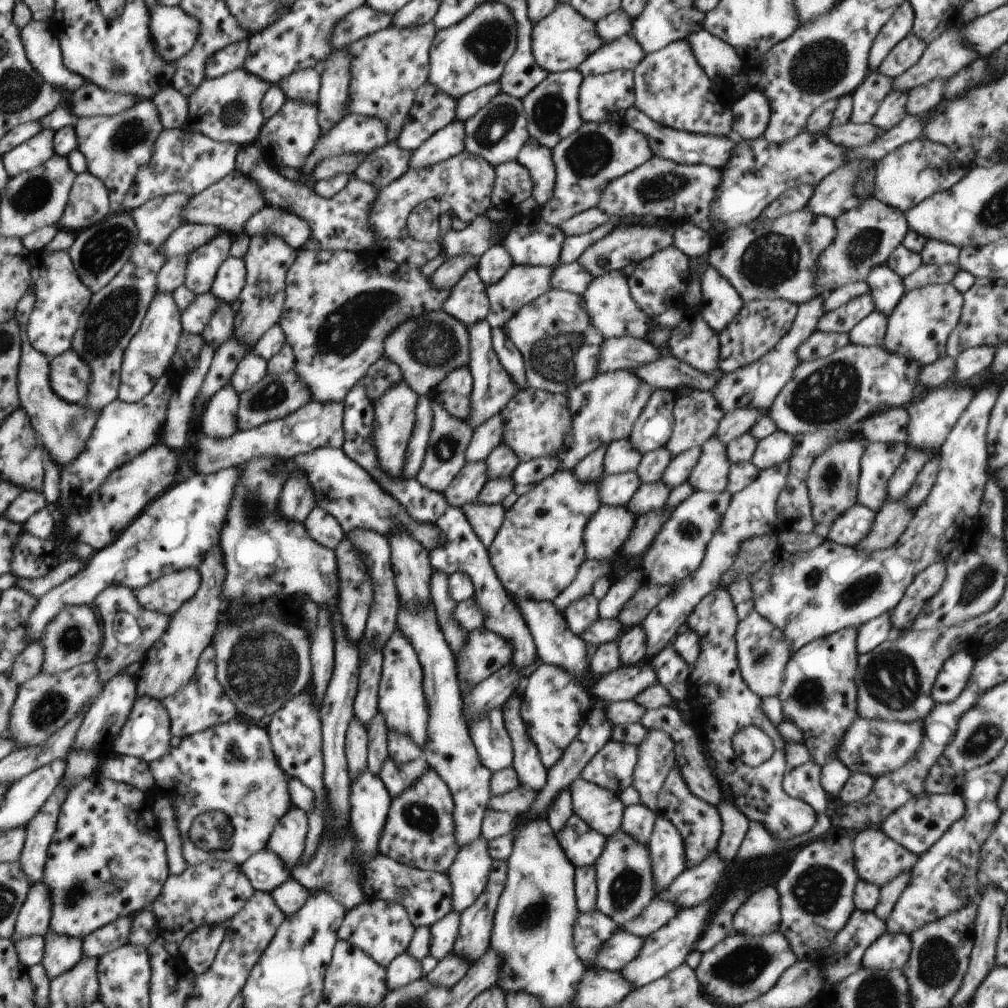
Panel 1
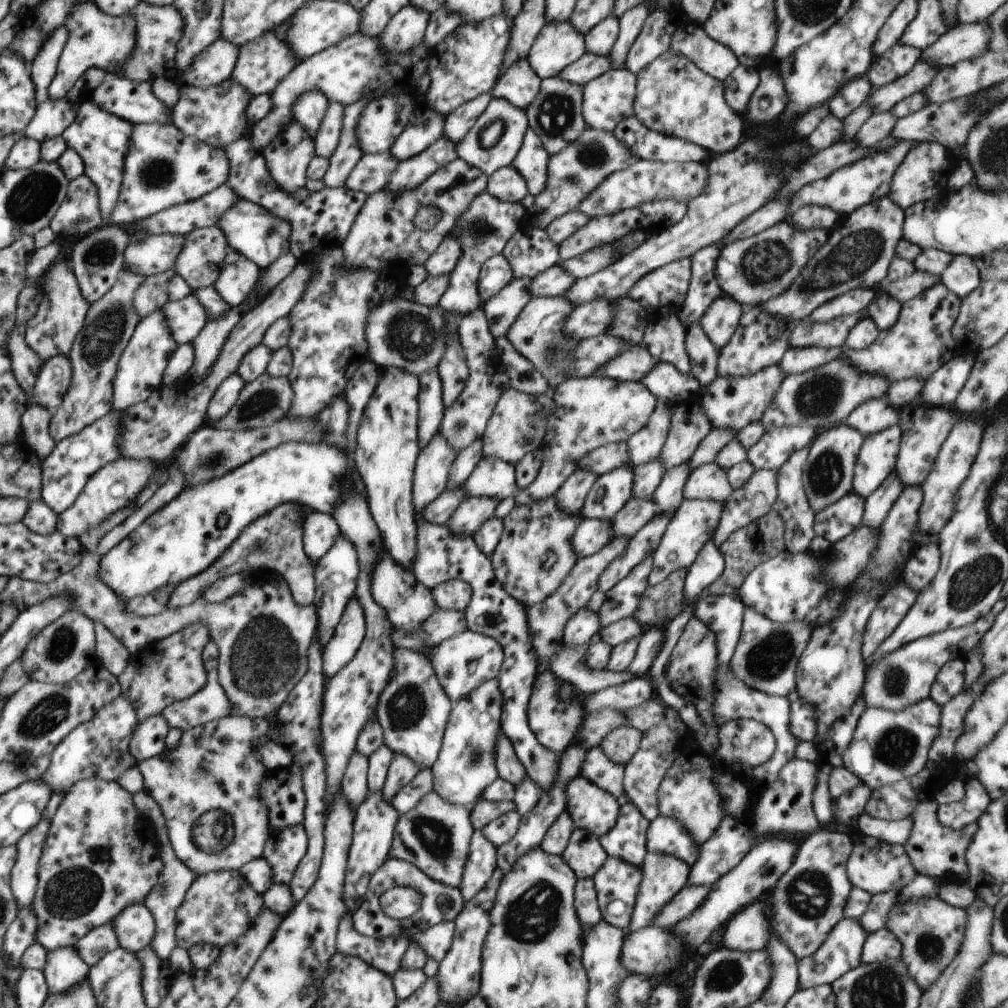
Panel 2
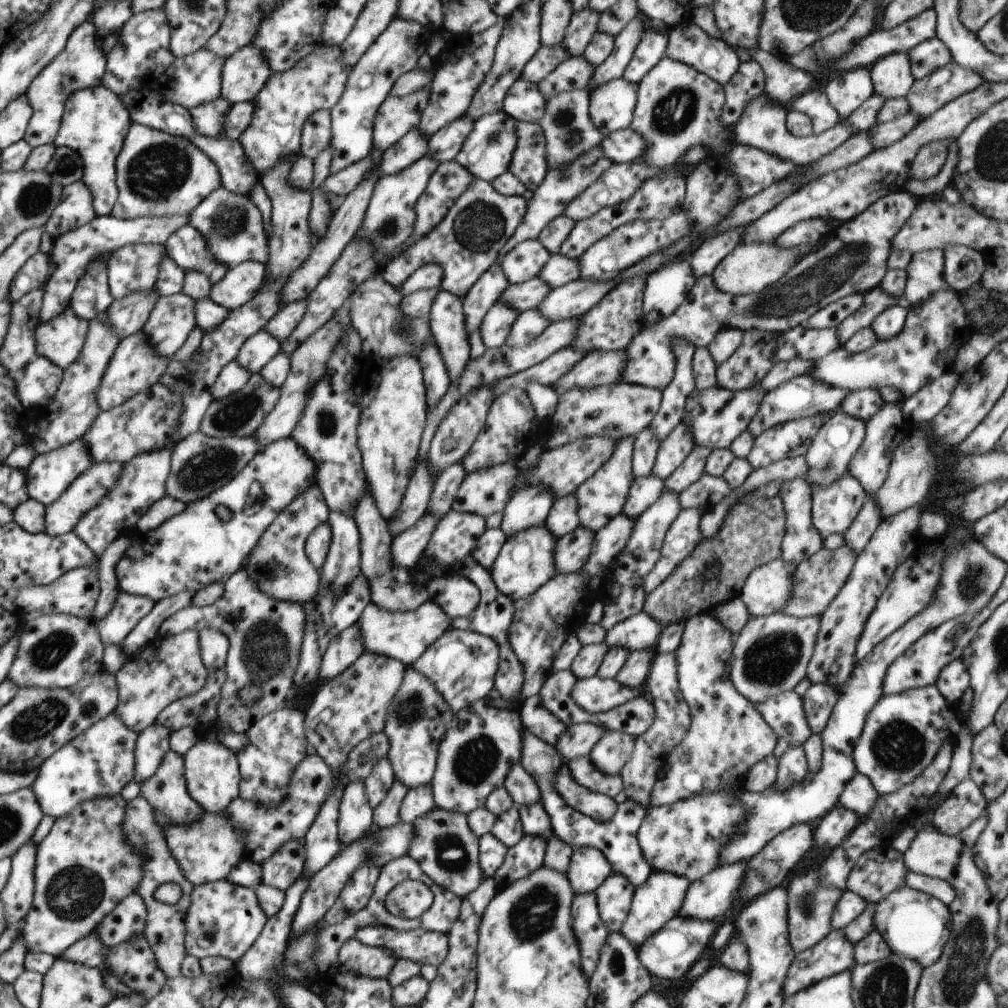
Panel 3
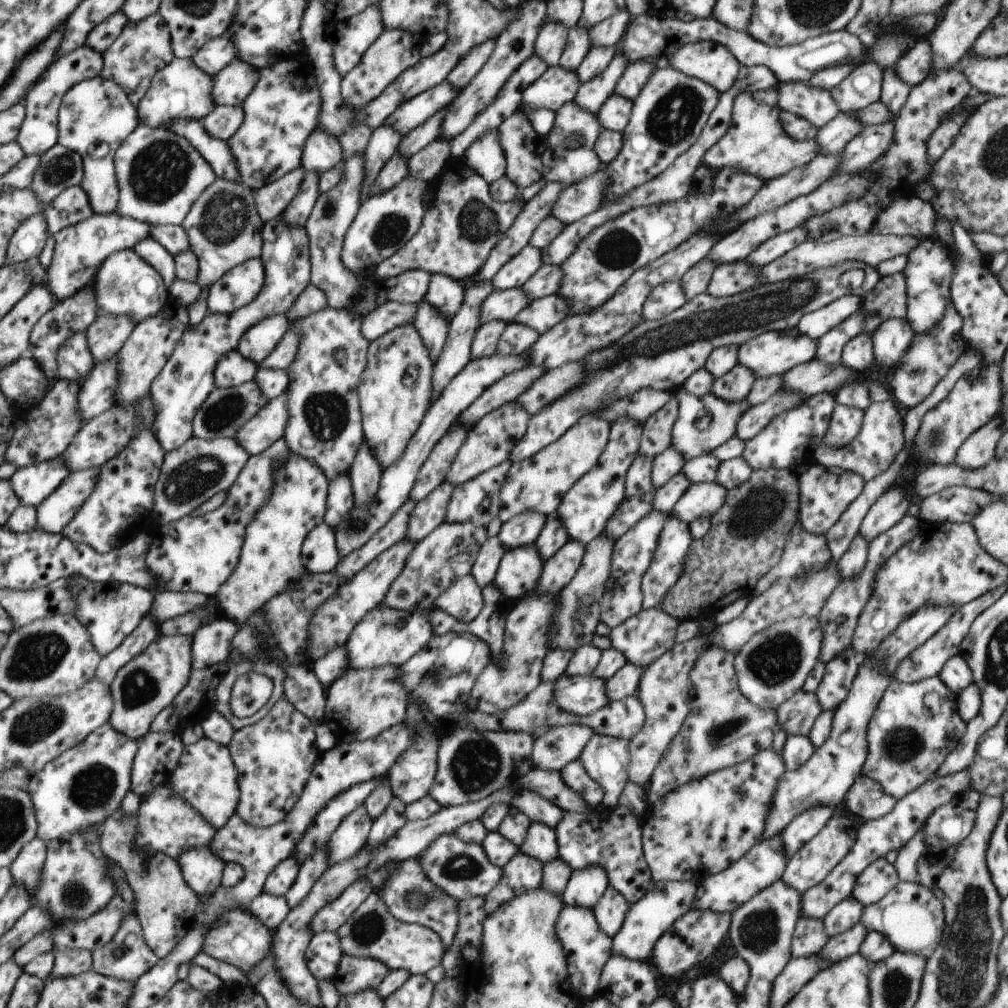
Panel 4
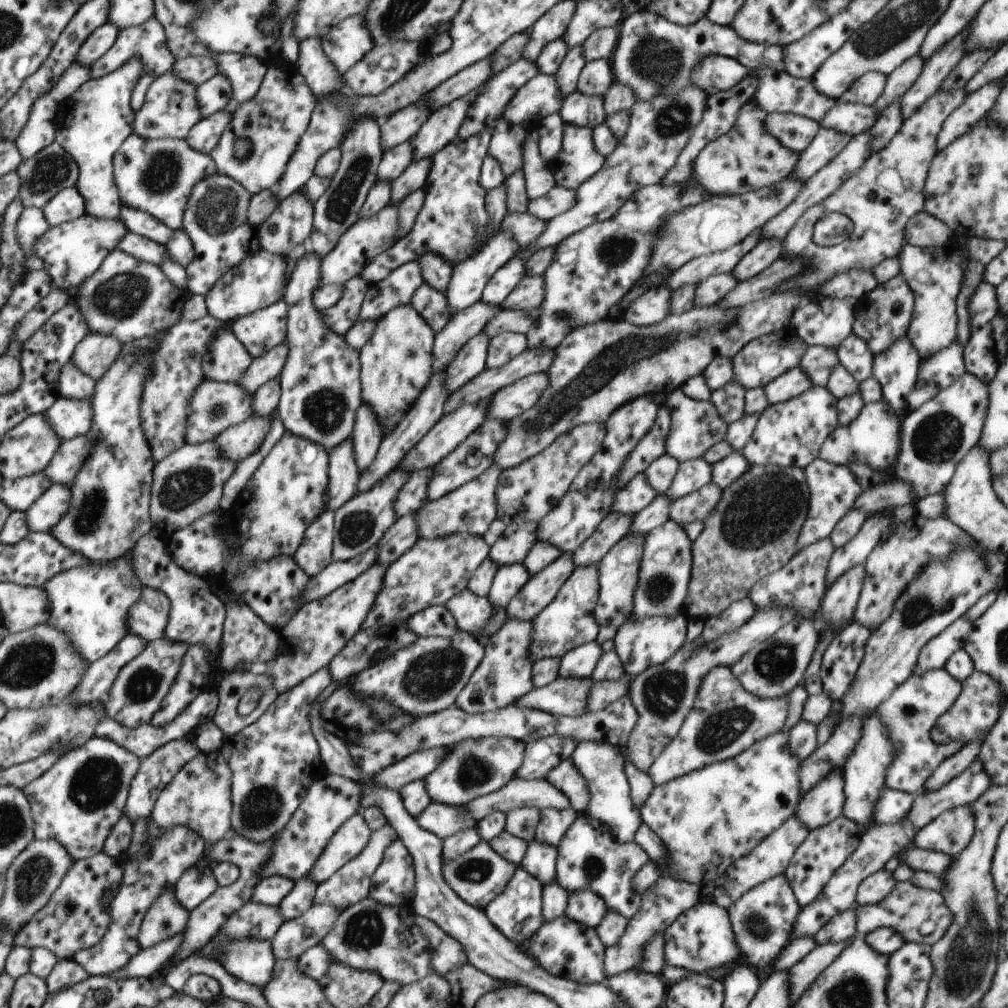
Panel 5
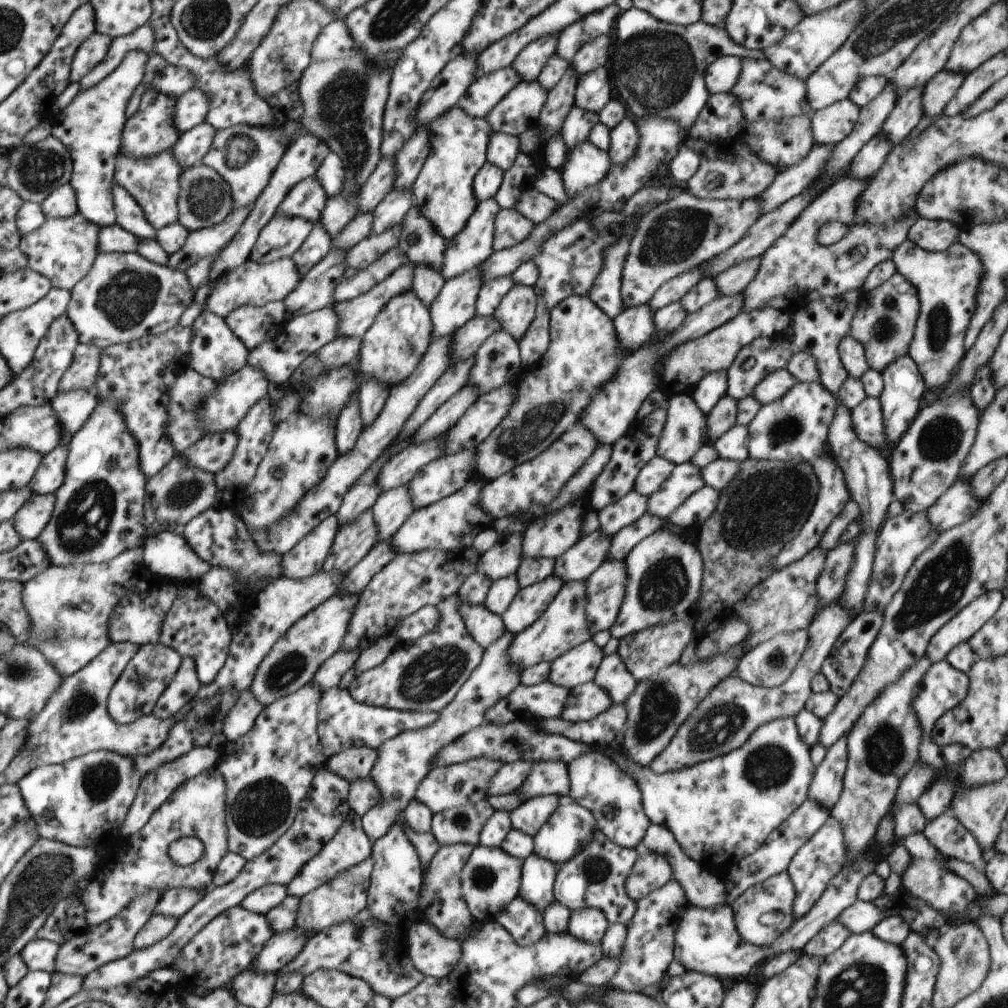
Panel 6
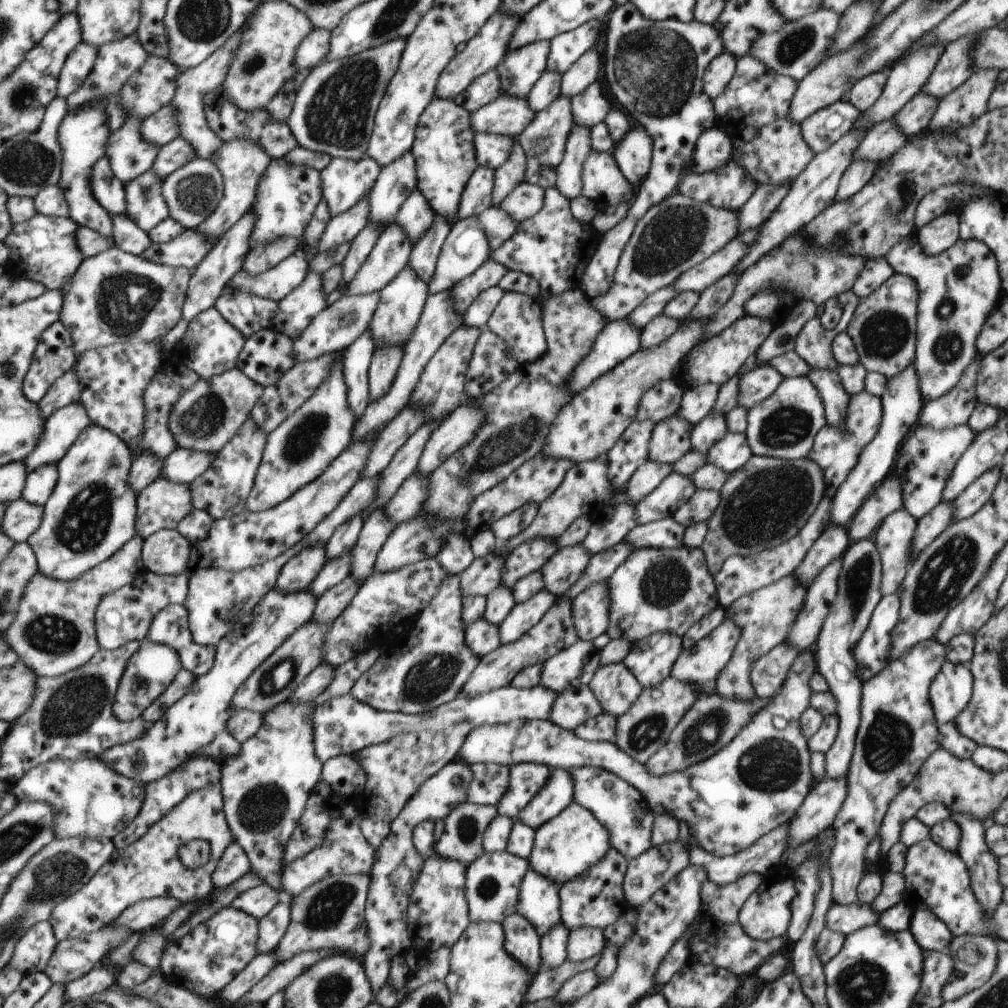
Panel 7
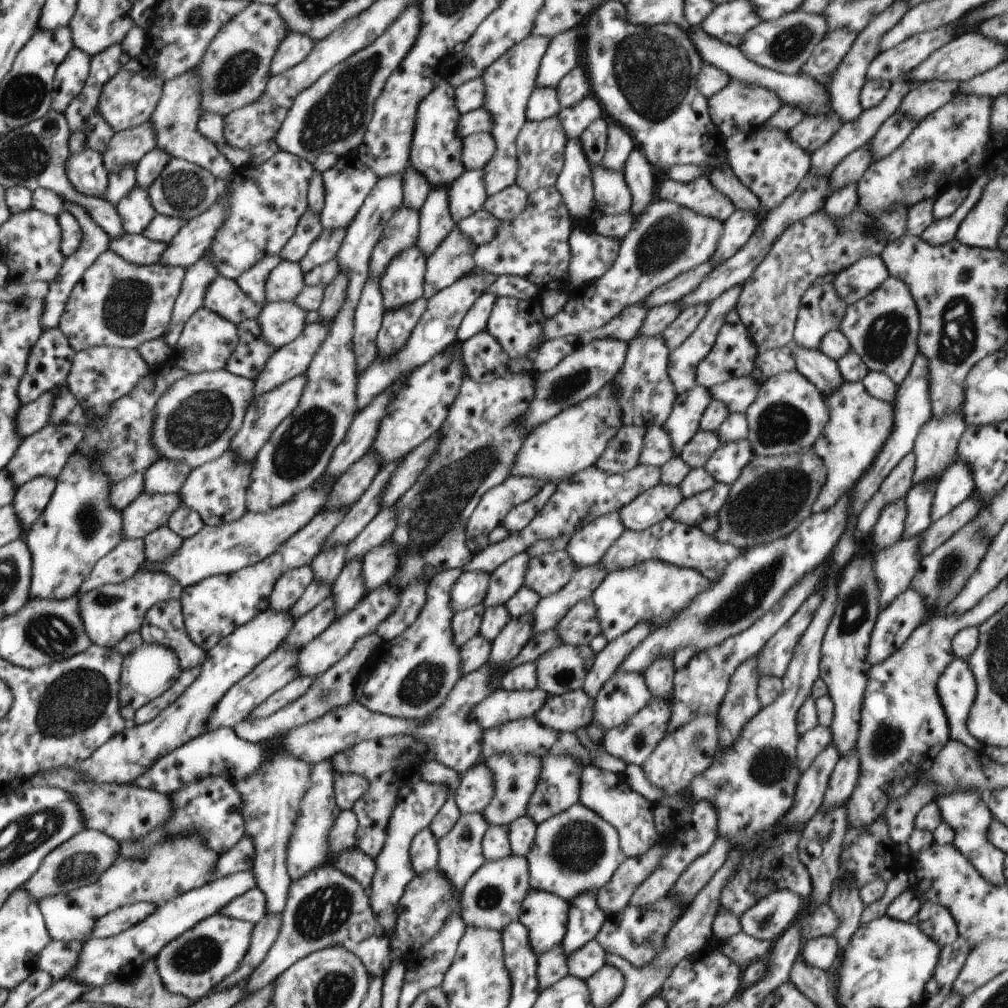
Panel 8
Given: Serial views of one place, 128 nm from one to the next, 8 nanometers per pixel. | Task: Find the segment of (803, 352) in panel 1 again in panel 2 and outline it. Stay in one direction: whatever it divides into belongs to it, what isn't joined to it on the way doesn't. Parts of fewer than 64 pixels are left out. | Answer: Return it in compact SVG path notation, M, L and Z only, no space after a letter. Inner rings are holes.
M835 347L834 349L800 348L788 349L783 355L779 368L786 374L792 375L804 373L820 368L820 366L838 359L845 347Z

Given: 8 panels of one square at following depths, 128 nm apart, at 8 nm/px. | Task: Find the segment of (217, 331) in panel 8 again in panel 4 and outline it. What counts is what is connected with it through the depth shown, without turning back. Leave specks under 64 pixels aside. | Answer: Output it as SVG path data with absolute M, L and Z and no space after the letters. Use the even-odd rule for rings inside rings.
M237 350L224 354L214 370L216 389L234 388L248 381L254 381L258 365L244 358Z

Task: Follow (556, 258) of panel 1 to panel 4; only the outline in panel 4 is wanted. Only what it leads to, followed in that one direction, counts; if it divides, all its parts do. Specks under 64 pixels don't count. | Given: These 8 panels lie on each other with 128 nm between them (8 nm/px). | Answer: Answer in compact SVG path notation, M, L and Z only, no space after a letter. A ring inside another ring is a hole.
M528 244L491 278L492 286L496 291L521 287L542 265L541 250Z

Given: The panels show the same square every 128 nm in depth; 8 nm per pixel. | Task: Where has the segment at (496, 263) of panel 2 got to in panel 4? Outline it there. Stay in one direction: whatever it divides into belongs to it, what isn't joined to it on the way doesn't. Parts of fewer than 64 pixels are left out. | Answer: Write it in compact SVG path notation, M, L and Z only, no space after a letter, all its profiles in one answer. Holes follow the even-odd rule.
M492 280L476 282L472 288L465 288L462 306L460 310L458 310L458 314L454 316L454 320L449 324L448 338L446 344L444 344L444 350L442 350L442 354L438 356L436 366L433 366L432 398L430 398L430 405L432 405L432 402L438 400L438 396L440 396L442 390L448 386L448 382L468 364L471 355L470 350L472 350L472 340L474 340L476 329L481 325L480 306L482 306L482 302L494 291L496 291L496 288L492 286Z

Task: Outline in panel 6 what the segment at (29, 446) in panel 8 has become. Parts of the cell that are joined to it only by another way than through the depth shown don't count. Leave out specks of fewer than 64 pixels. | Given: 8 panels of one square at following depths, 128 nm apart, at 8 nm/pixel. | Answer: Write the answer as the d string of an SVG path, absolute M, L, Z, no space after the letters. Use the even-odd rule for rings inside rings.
M95 388L59 394L50 404L54 408L55 418L63 429L63 440L59 445L68 445L72 436L90 419L96 409Z

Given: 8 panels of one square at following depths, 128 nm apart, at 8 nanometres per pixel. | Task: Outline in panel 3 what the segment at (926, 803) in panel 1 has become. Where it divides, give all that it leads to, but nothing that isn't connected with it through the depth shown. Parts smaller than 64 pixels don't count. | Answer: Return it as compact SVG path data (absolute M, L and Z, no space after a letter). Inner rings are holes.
M970 777L965 778L934 812L934 828L946 836L956 836L985 813L988 803L980 787Z

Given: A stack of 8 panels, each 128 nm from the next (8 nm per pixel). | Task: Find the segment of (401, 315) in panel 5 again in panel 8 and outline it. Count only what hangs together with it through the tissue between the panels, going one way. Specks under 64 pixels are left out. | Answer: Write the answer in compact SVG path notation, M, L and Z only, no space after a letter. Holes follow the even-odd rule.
M416 244L393 257L379 279L385 310L396 309L423 296L427 257Z

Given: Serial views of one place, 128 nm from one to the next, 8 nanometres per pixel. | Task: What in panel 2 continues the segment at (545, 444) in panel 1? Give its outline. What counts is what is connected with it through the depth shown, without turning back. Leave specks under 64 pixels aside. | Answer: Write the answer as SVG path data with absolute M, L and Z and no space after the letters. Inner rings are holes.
M509 387L503 390L494 413L487 423L483 443L483 456L502 460L516 465L529 451L539 450L542 446L542 438L546 433L548 414L552 412L553 400L551 397L522 393Z

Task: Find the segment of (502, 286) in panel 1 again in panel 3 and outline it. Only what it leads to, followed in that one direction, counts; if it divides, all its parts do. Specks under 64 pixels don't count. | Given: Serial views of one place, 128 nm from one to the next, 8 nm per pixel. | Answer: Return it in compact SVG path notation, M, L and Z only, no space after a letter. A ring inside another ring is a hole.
M494 302L488 309L480 330L482 330L482 340L488 346L488 349L497 349L505 344L510 332L520 312L510 308L508 304Z

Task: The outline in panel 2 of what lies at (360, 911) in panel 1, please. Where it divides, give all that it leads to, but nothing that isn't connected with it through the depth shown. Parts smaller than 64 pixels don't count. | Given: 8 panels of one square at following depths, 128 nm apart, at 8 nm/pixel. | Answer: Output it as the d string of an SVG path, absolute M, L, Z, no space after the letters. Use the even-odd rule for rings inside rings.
M395 887L380 897L380 906L385 914L398 920L412 917L420 908L423 895L413 887ZM346 912L337 931L337 952L346 957L355 957L390 978L401 968L403 955L412 942L410 936L400 934L374 939L354 931L352 913Z

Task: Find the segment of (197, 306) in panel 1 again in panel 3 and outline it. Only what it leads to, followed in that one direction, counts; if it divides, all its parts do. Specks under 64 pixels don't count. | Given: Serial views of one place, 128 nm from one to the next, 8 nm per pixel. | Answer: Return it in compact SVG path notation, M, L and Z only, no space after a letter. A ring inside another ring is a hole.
M180 293L174 296L159 295L143 330L144 334L148 334L156 354L172 359L197 326L196 302Z

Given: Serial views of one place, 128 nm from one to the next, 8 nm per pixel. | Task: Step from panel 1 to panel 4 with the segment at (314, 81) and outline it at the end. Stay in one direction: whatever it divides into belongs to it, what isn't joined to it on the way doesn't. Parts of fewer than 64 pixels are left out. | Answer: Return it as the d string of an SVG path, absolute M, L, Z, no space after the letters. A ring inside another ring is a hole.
M322 128L310 132L303 148L301 166L306 172L326 172L342 162L342 148L334 136Z

